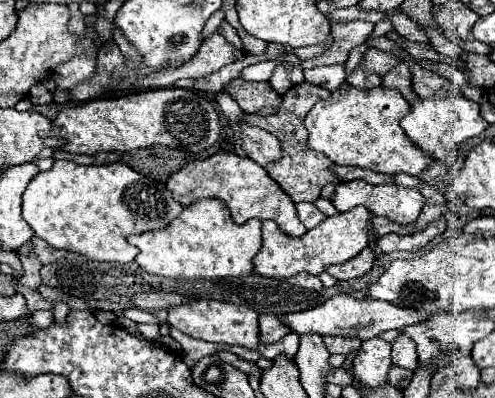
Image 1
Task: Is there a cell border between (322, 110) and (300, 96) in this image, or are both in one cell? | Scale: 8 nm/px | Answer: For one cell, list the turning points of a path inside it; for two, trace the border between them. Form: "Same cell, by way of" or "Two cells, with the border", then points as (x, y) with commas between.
Two cells, with the border (331, 92), (331, 95), (326, 99), (317, 101), (309, 113), (307, 113), (307, 117), (305, 117), (305, 129), (308, 131), (307, 145), (311, 148)

